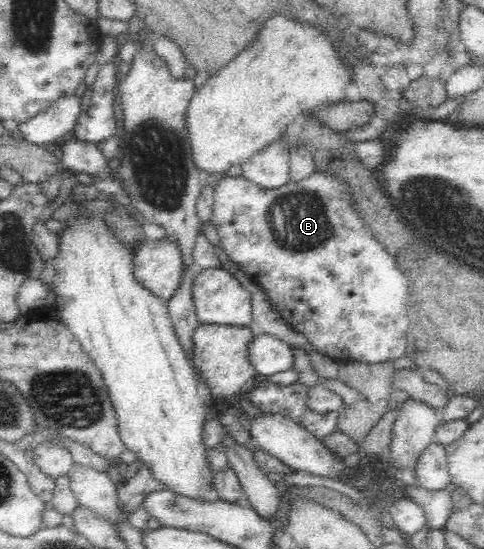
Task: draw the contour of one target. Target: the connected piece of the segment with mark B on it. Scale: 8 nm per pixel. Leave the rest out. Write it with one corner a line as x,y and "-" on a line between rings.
316,170
309,177
299,181
290,179
289,183
278,188
263,189
256,183
249,181
243,174
237,175
237,177
225,175
214,187
214,207
209,221
215,224
222,249
227,253
227,257
231,259
232,270
244,273
251,281
254,281
267,294
272,308
277,310
280,316
296,332
302,333
318,352
341,361
361,360
370,364
395,360
404,355
406,335
410,324
406,308
407,279
395,267
393,256
383,247
381,242
371,235
370,230
366,227
365,215
363,211
359,211
354,189
351,188
351,182
347,178
343,178
343,176
333,173
331,170

